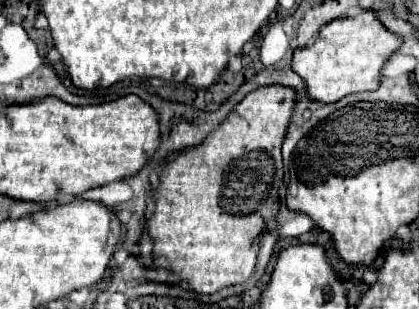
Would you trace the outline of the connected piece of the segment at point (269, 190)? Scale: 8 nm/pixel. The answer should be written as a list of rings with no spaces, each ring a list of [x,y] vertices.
[[[268,85],[250,91],[224,121],[196,147],[184,149],[166,165],[154,191],[156,209],[146,227],[154,243],[152,259],[156,269],[178,275],[194,293],[214,293],[222,287],[244,283],[256,265],[258,237],[266,229],[264,209],[278,209],[278,189],[282,185],[280,147],[294,107],[294,91],[282,85]]]

